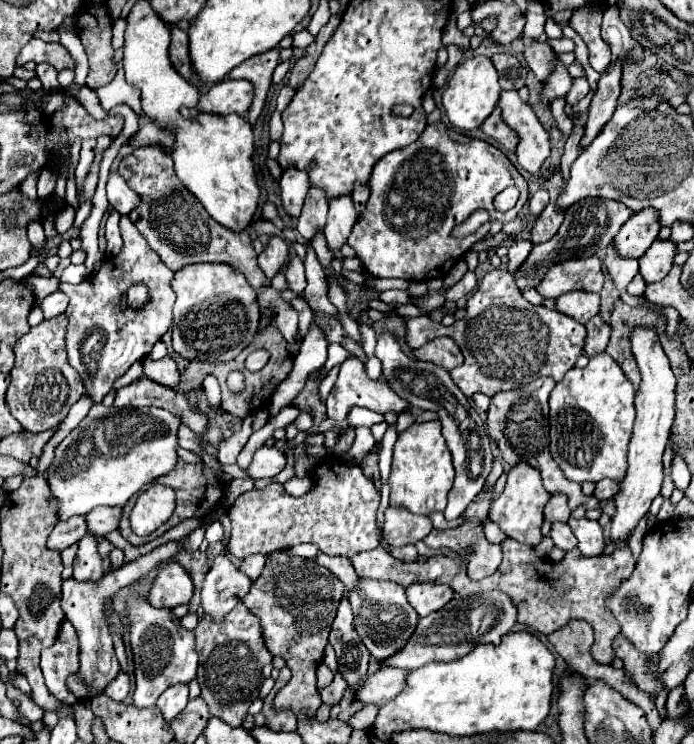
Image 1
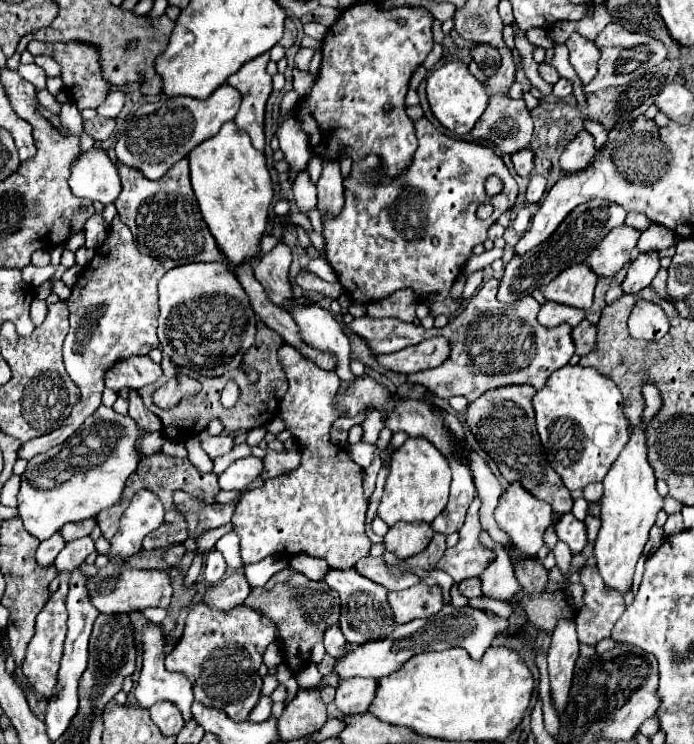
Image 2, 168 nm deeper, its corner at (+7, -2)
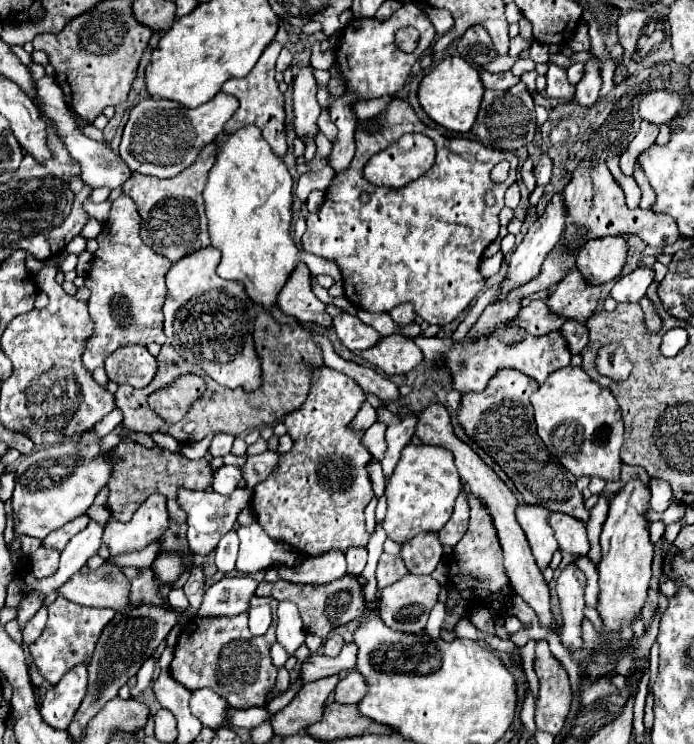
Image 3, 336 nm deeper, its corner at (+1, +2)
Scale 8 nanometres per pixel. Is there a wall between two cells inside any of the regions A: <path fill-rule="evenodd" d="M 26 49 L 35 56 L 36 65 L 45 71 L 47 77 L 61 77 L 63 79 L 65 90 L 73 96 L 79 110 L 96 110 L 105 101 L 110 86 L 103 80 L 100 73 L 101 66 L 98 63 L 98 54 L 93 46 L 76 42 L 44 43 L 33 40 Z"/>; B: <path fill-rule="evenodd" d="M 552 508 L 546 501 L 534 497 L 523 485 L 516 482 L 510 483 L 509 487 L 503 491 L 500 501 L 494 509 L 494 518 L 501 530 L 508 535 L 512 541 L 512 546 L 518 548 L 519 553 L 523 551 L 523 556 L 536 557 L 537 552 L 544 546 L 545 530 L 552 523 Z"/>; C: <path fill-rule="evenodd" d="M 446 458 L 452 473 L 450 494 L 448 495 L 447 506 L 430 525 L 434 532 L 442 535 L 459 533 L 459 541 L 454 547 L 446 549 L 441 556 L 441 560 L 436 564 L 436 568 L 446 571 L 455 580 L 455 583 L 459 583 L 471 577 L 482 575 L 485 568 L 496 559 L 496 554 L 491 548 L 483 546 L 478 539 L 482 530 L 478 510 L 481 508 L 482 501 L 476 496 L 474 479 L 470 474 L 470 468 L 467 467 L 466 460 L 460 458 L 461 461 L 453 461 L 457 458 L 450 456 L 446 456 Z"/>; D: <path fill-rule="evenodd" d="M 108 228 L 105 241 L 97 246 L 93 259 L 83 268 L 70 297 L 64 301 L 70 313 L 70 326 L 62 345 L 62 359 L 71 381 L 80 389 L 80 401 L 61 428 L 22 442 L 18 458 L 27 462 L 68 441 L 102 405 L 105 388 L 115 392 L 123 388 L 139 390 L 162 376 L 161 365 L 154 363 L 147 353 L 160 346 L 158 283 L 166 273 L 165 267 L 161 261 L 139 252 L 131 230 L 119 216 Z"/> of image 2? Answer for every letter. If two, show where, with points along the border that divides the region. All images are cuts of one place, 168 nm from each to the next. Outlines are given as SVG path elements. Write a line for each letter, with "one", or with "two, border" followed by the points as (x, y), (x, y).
A: two, border (35, 56), (50, 56), (59, 65), (60, 76)
B: one
C: two, border (476, 496), (466, 509), (465, 518), (459, 531)
D: two, border (147, 355), (132, 355), (113, 364), (105, 372), (104, 385), (106, 387)

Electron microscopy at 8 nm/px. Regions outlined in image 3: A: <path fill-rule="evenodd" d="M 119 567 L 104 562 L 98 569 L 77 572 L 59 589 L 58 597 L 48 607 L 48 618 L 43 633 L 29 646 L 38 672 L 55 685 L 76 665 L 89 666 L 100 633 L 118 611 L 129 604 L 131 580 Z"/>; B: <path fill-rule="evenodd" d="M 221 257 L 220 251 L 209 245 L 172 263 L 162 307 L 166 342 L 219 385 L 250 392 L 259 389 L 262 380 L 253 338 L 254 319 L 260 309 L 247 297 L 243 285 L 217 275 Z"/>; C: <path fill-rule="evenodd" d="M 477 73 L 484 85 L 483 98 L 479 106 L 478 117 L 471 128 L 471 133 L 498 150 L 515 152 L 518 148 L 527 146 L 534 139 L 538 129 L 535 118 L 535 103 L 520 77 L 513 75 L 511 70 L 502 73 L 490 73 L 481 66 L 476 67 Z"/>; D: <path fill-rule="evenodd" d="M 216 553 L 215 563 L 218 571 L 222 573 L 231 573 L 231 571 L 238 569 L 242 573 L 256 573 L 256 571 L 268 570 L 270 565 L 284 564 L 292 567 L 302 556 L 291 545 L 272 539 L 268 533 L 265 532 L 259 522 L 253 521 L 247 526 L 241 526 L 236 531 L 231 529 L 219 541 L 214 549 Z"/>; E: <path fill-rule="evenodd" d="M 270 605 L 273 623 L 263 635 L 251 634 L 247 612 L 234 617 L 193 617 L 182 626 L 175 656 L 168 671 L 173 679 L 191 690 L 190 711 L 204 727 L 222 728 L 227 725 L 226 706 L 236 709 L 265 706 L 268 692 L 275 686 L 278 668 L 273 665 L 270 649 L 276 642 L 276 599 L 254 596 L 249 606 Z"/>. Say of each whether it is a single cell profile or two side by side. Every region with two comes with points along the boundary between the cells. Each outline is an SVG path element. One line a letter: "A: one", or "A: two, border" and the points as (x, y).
A: two, border (59, 596), (83, 606), (110, 607), (115, 612)
B: one
C: two, border (519, 82), (509, 88), (484, 89)
D: two, border (236, 531), (239, 540), (235, 561), (236, 568)
E: two, border (191, 691), (196, 688), (209, 688), (216, 692), (228, 705)

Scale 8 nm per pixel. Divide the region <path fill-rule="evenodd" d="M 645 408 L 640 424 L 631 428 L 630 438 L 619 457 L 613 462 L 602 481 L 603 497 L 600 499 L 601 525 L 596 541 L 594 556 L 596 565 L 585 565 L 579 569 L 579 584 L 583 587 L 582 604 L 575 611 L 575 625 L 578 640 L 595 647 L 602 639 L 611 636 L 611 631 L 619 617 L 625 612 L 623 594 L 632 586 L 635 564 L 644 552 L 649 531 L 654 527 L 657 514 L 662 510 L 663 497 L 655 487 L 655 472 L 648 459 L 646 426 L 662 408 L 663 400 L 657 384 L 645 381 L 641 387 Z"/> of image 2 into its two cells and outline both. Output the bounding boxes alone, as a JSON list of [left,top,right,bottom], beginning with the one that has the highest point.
[[594,381,663,593],[575,565,625,647]]

